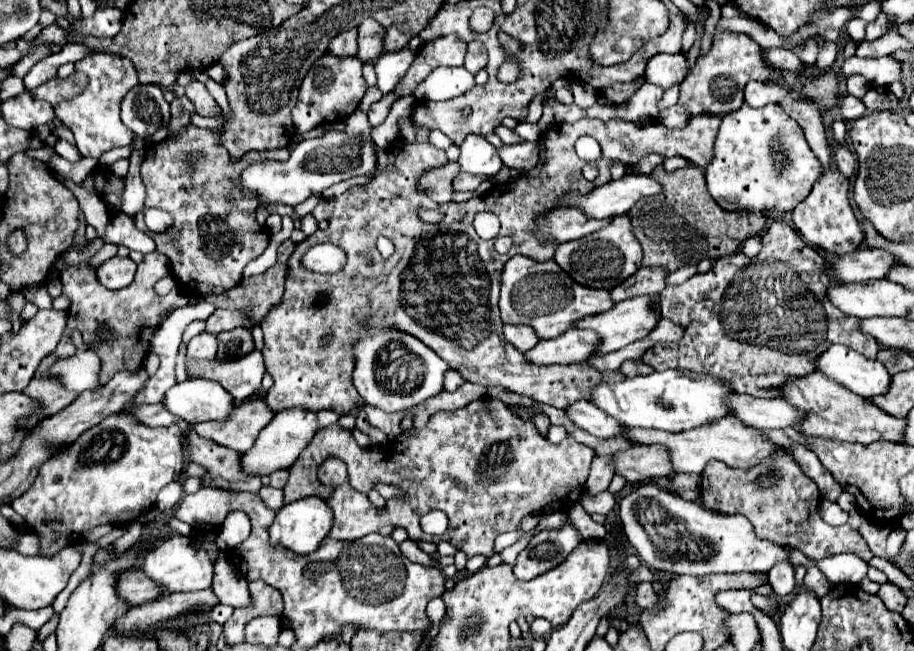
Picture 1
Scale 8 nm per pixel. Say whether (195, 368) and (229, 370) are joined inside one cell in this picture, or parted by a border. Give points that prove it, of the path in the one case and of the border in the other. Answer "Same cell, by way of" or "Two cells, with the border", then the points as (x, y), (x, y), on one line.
Same cell, by way of (212, 365)

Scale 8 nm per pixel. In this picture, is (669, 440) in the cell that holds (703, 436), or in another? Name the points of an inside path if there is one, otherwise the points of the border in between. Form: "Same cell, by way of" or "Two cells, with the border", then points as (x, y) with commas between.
Same cell, by way of (684, 447)

